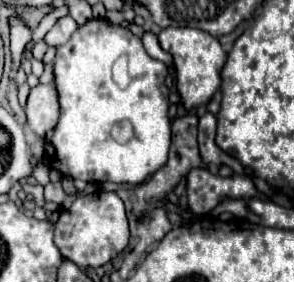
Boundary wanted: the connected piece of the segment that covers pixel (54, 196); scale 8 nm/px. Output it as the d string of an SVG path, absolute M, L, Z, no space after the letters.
M49 182L47 186L45 186L45 202L55 202L55 204L63 204L65 202L65 198L67 198L67 194L63 192L63 188L61 188L61 182Z

